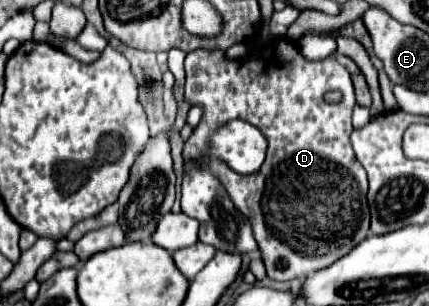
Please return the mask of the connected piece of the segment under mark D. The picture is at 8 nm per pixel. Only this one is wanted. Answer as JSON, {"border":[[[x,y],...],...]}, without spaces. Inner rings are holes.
{"border":[[[293,45],[293,53],[291,55],[285,55],[281,61],[275,61],[275,63],[265,63],[263,65],[263,59],[261,55],[249,55],[249,57],[239,57],[239,59],[229,59],[225,55],[225,51],[221,49],[197,49],[197,51],[191,51],[187,53],[187,59],[185,59],[185,101],[195,107],[199,105],[203,109],[203,117],[199,121],[199,125],[193,129],[193,135],[187,139],[185,147],[183,147],[183,165],[197,165],[201,169],[207,169],[211,175],[215,175],[221,185],[227,189],[231,201],[235,203],[235,207],[251,221],[253,225],[253,235],[259,243],[259,251],[261,251],[261,259],[267,267],[267,275],[275,275],[275,279],[295,279],[295,277],[307,277],[311,275],[311,271],[317,271],[317,269],[323,269],[327,265],[331,265],[333,261],[337,261],[339,257],[347,255],[355,245],[359,245],[365,237],[367,237],[367,231],[369,231],[369,211],[367,211],[367,173],[365,169],[361,167],[361,163],[355,159],[355,153],[351,149],[351,143],[349,143],[349,133],[351,133],[351,111],[353,111],[353,105],[355,105],[355,93],[353,93],[353,83],[351,83],[351,75],[343,69],[343,65],[337,63],[335,55],[329,55],[325,59],[319,59],[319,61],[309,61],[301,55],[301,51]],[[327,91],[339,91],[343,95],[343,99],[339,103],[329,103],[325,101],[325,93]],[[233,119],[245,119],[247,123],[255,125],[267,139],[267,157],[265,157],[265,163],[261,165],[261,169],[257,173],[251,173],[251,175],[239,175],[235,173],[233,169],[229,169],[225,165],[225,161],[221,159],[211,159],[209,155],[209,149],[211,149],[211,137],[227,123],[227,121],[233,121]],[[267,181],[269,181],[269,203],[267,203],[267,223],[265,223],[265,213],[263,213],[263,197],[267,193]]]}

